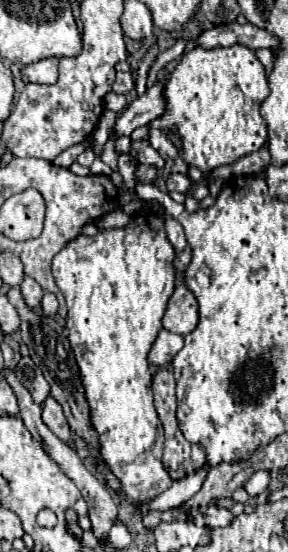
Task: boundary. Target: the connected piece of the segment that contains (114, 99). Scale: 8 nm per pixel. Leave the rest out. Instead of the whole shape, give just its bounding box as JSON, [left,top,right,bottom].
[103,92,127,113]

